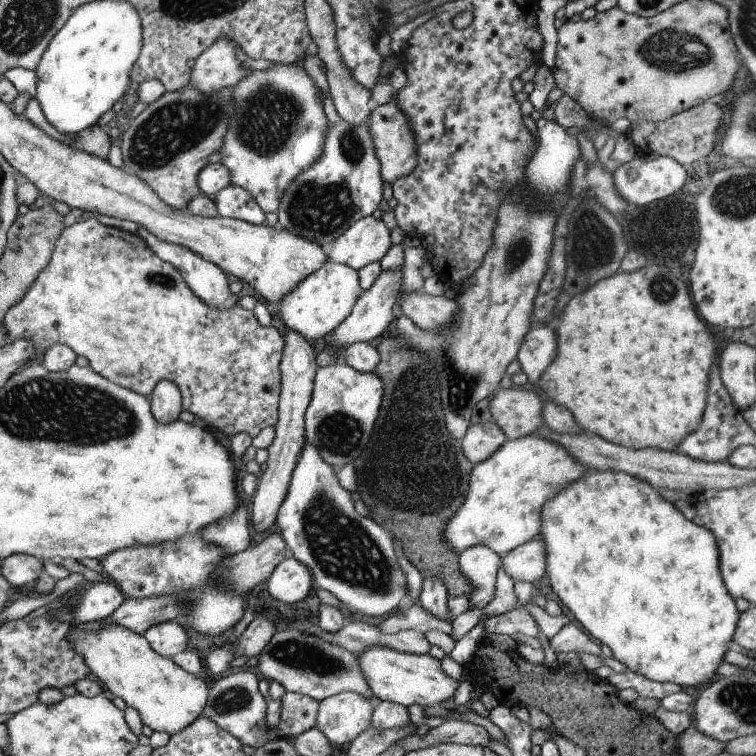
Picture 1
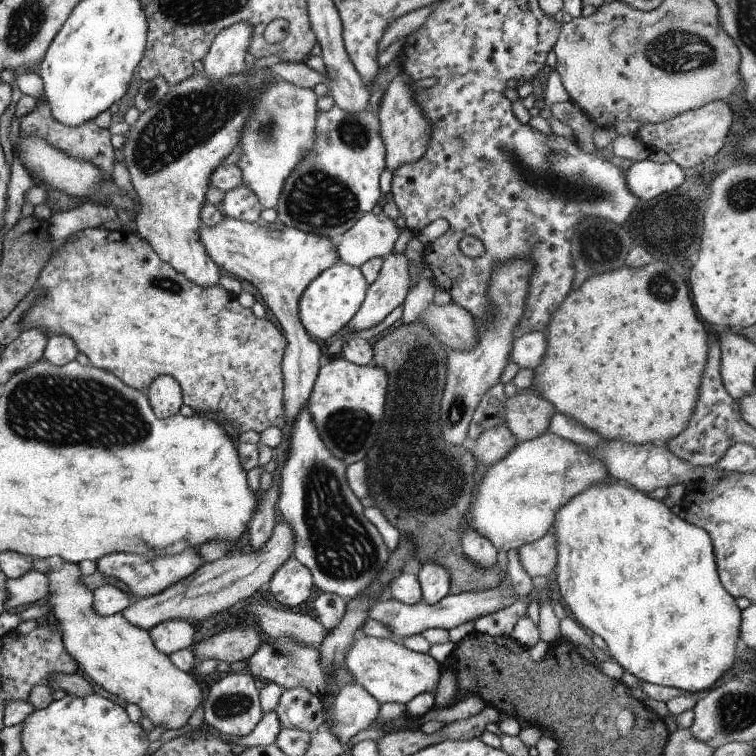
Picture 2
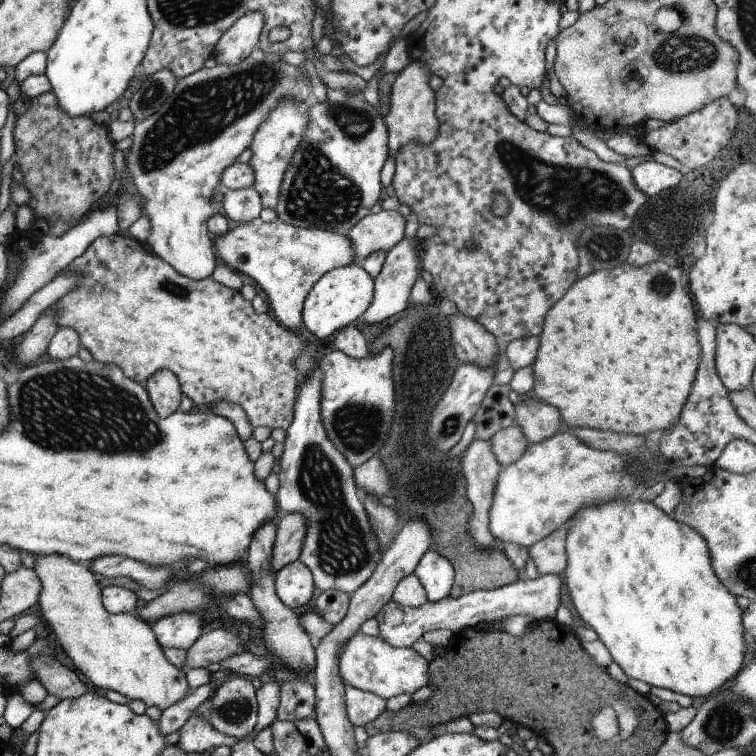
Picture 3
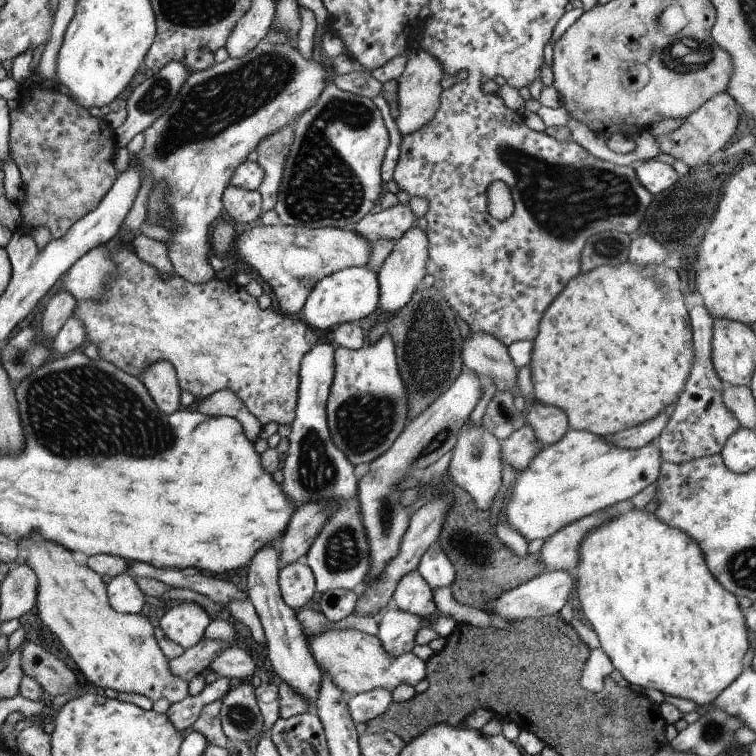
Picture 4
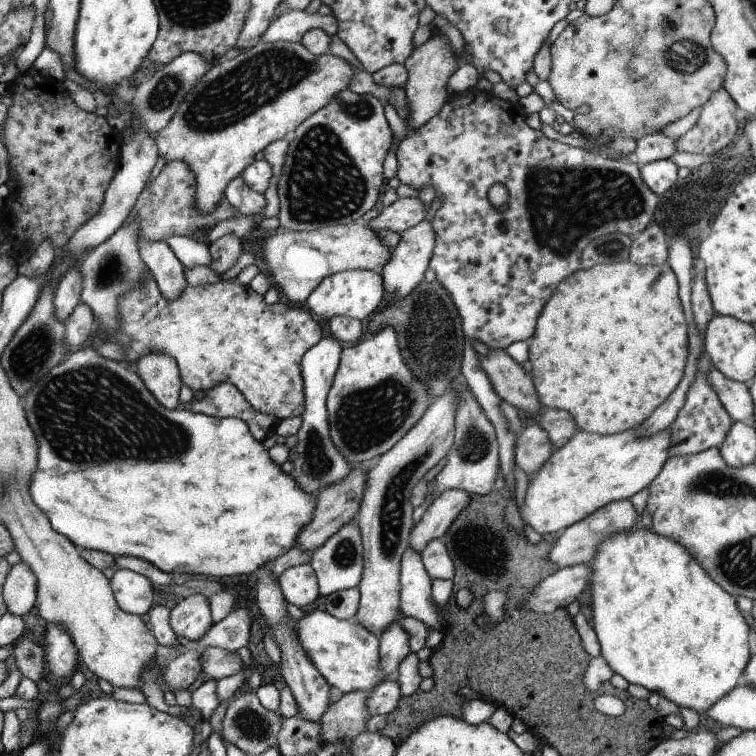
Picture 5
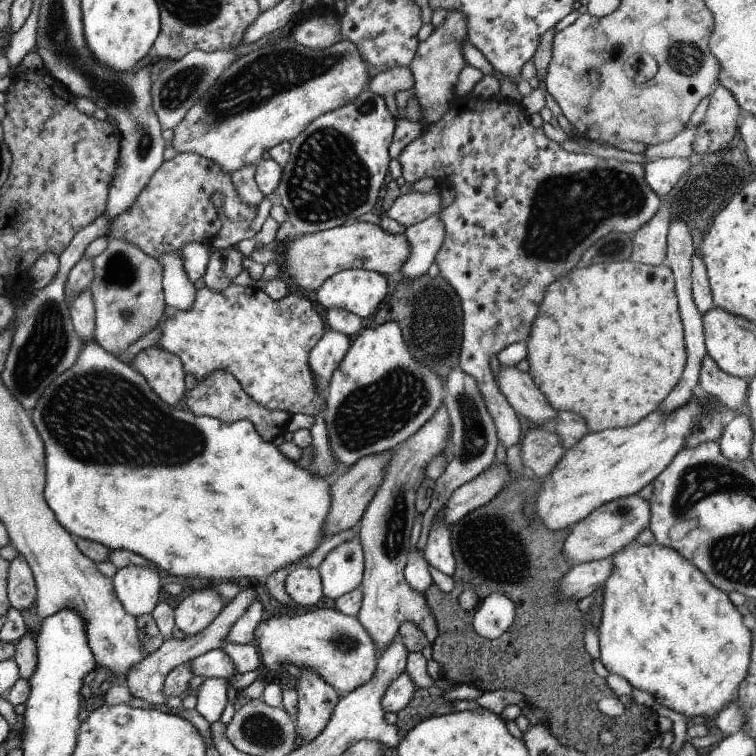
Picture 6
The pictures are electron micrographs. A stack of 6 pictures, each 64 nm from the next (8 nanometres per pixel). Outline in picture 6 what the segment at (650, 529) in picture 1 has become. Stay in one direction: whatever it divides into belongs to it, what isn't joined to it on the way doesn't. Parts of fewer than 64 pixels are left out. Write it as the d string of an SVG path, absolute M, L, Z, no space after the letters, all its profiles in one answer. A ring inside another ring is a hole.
M635 541L625 546L620 552L613 554L611 558L612 574L604 582L604 604L602 604L602 618L600 618L600 628L598 628L599 656L602 664L604 664L608 672L626 678L632 687L650 694L662 706L684 714L687 719L695 716L714 718L728 702L732 702L737 698L740 684L748 676L753 644L750 638L752 631L744 624L742 614L732 606L728 596L724 592L720 592L718 588L714 588L712 582L692 562L688 562L682 554L678 554L677 550L660 546L656 541L652 542L652 544L640 544Z

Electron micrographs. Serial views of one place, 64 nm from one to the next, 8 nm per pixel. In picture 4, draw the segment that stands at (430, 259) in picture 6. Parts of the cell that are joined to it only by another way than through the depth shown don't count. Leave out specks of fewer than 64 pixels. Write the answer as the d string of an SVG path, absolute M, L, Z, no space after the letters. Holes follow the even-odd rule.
M412 227L406 234L399 238L388 254L382 266L376 272L380 286L380 298L378 298L377 312L382 314L394 314L398 312L414 295L414 292L422 285L422 280L427 274L428 262L428 234L419 227Z

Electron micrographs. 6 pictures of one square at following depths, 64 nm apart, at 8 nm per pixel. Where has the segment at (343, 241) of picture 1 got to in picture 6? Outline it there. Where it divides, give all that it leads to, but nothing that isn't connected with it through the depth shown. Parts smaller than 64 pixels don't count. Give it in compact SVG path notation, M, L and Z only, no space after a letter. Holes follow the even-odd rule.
M415 189L407 194L401 194L385 214L388 214L388 218L408 228L432 215L440 214L442 208L443 199L439 192L430 193Z

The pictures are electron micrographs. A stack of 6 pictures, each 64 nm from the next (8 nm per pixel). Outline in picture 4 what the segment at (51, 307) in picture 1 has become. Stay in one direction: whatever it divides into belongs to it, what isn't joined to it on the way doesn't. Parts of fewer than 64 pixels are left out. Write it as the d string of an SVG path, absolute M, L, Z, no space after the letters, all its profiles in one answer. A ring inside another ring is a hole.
M132 247L120 248L116 250L112 256L110 256L114 262L116 262L116 278L108 280L108 286L106 290L102 292L102 298L98 302L86 302L78 301L78 306L74 308L74 316L78 316L84 324L84 330L86 330L87 343L92 343L98 352L100 352L100 358L108 362L114 363L120 370L126 371L128 374L136 377L140 377L140 374L160 362L160 360L166 360L170 364L174 365L177 370L178 380L180 380L181 390L188 390L190 394L193 394L197 401L204 400L208 396L212 396L214 392L218 390L232 390L244 404L246 408L258 418L258 422L262 425L266 425L269 422L276 422L276 424L288 424L290 426L294 422L296 416L296 404L298 404L299 395L299 370L302 357L313 347L316 346L318 337L315 334L314 328L310 328L306 324L306 320L303 317L288 318L288 316L282 316L282 312L276 308L264 308L260 307L259 298L251 296L242 285L238 285L234 278L222 280L216 278L202 279L202 280L184 280L181 276L174 276L174 274L168 274L164 276L162 272L158 272L154 266L142 262Z

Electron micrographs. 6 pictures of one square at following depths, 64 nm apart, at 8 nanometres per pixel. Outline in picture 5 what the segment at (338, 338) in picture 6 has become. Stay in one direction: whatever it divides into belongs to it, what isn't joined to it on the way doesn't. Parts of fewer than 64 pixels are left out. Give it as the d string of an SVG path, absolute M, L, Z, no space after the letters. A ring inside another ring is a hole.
M336 336L321 338L302 357L302 382L304 382L304 412L302 412L302 426L296 432L296 446L291 448L292 456L292 478L300 486L300 490L306 490L306 494L314 494L321 487L336 484L350 476L353 466L336 450L329 433L328 413L326 408L326 398L332 386L334 375L340 364L340 354L345 345L336 340Z

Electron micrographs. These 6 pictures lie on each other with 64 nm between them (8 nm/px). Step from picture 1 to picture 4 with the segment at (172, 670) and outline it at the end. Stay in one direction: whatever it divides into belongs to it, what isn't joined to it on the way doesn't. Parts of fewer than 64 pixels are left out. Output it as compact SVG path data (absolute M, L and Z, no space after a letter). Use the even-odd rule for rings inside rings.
M42 540L36 542L22 542L21 548L28 551L26 565L34 570L38 577L38 596L36 613L53 634L58 636L66 654L76 662L81 674L84 674L92 684L100 689L112 688L119 692L132 692L132 694L146 695L150 700L166 698L168 702L186 700L189 695L189 684L170 670L169 659L164 656L158 639L154 634L154 627L148 619L140 614L120 613L110 606L109 586L104 578L83 564L80 558L62 550L54 544L44 544Z

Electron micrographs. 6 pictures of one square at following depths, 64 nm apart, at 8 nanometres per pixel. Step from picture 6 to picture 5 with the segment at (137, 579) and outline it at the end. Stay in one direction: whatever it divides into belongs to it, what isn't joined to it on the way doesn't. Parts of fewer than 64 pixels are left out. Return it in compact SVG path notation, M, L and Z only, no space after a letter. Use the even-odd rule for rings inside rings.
M116 569L110 579L117 604L128 614L143 615L151 610L154 582L138 572Z

